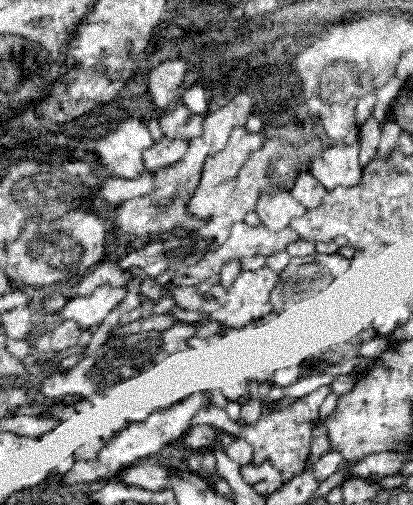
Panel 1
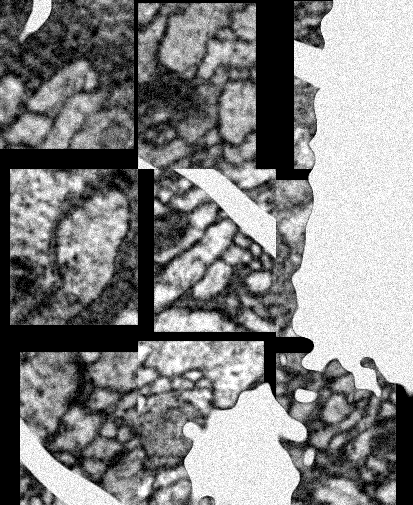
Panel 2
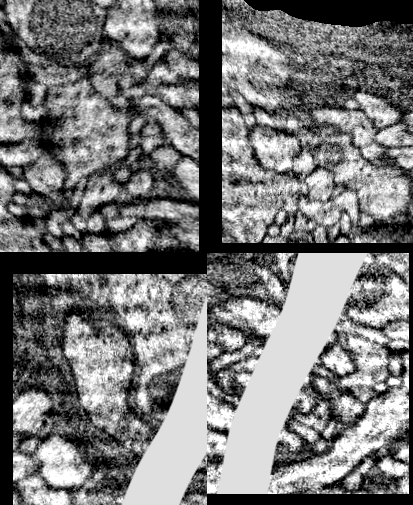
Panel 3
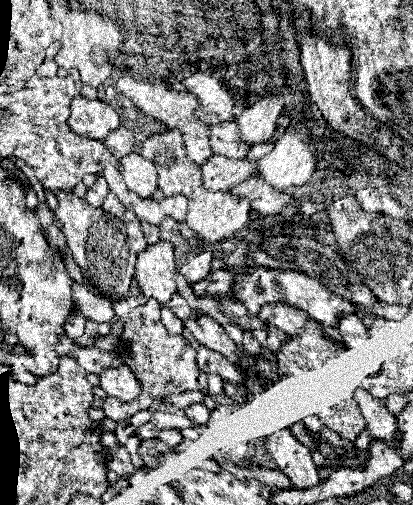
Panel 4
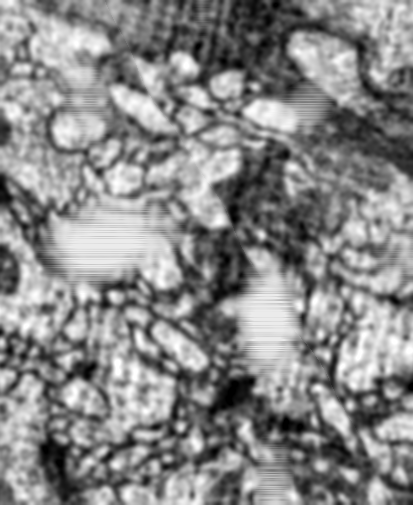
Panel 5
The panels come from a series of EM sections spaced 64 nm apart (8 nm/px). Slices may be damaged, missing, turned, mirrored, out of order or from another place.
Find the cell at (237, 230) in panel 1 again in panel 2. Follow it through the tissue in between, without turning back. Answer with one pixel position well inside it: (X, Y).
(235, 53)

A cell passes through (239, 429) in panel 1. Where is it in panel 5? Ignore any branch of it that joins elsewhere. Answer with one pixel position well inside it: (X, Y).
(130, 457)

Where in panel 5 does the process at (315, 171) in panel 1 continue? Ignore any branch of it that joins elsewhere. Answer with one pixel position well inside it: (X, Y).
(72, 128)

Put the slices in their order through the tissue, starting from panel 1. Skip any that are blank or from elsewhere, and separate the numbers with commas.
1, 2, 3, 4, 5

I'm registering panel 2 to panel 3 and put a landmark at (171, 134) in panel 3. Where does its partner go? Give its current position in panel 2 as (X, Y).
(231, 238)

